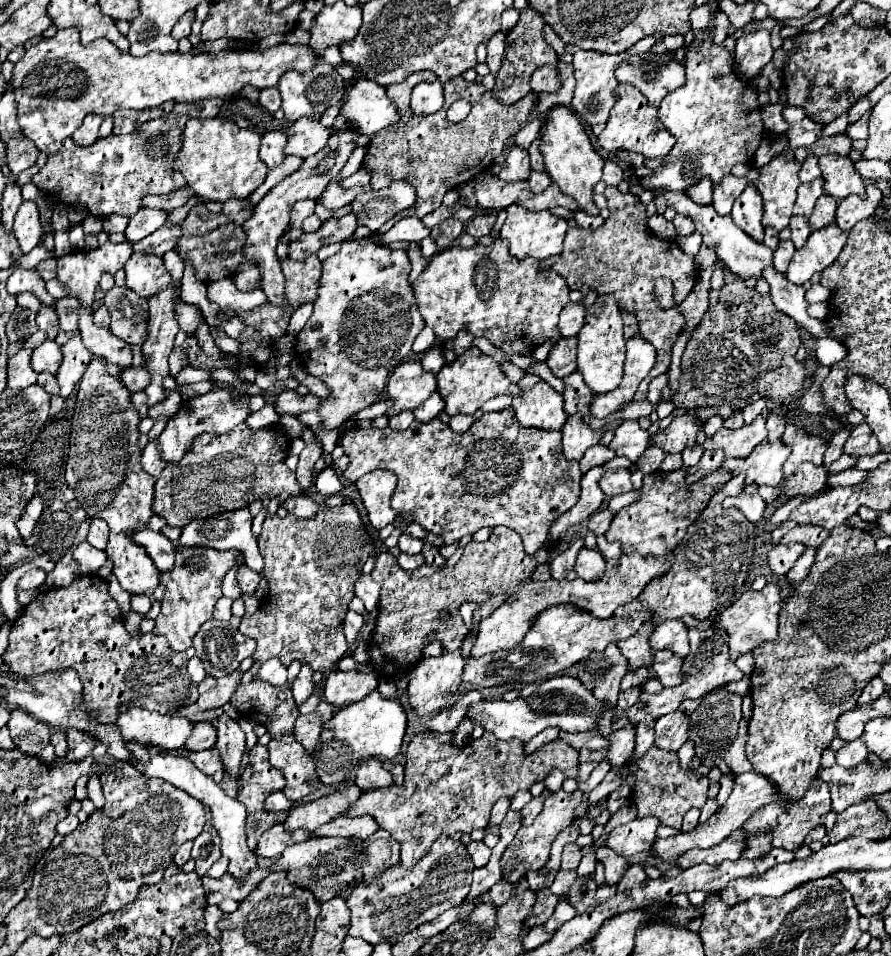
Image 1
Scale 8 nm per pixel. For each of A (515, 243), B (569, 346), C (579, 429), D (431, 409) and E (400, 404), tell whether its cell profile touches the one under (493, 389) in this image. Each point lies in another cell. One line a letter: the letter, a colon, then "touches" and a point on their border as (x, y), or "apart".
A: apart
B: apart
C: apart
D: touches (442, 399)
E: touches (435, 383)

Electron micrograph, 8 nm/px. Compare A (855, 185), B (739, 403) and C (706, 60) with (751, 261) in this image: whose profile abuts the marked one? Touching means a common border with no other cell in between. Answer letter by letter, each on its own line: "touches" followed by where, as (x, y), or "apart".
A: apart
B: touches (736, 274)
C: touches (668, 189)

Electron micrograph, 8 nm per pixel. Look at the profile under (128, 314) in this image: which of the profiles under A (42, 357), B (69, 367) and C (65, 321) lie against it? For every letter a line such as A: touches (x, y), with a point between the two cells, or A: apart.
A: apart
B: apart
C: apart

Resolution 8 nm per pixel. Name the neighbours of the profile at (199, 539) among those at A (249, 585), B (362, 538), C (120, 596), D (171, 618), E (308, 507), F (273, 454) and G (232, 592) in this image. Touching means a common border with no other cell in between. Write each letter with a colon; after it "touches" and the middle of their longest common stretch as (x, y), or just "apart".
A: touches (254, 572)
B: touches (262, 569)
C: apart
D: touches (208, 548)
E: apart
F: touches (215, 514)
G: touches (243, 556)

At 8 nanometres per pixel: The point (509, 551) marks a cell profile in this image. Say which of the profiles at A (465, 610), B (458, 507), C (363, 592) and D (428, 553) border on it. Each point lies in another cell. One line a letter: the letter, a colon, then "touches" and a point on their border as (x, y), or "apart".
A: touches (460, 613)
B: touches (521, 539)
C: touches (379, 591)
D: touches (433, 565)

